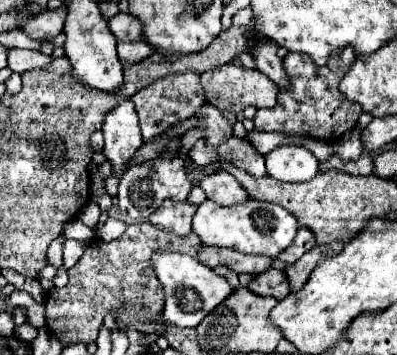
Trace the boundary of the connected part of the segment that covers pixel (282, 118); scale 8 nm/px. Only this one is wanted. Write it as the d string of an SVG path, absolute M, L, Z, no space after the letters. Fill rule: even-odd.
M345 47L339 57L333 57L325 67L317 67L311 57L301 53L287 53L283 65L291 77L291 89L277 95L277 105L271 109L259 109L255 115L257 131L281 131L289 135L307 135L315 139L335 141L343 133L351 131L361 115L361 107L347 101L339 93L339 81L345 77L355 61L351 47Z

